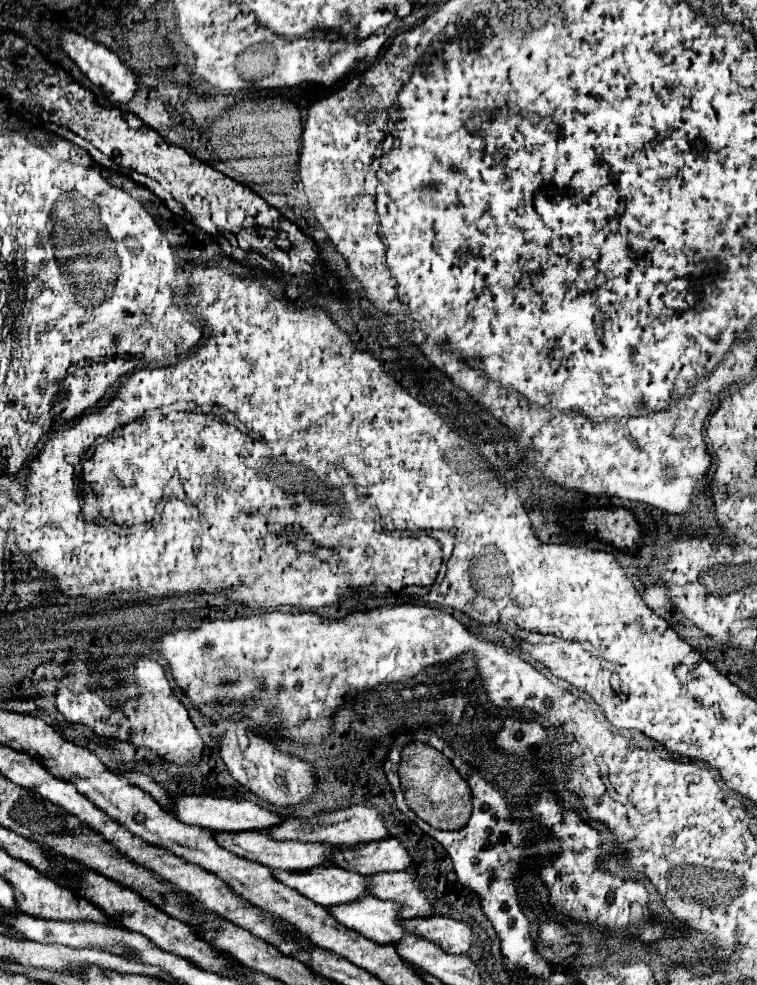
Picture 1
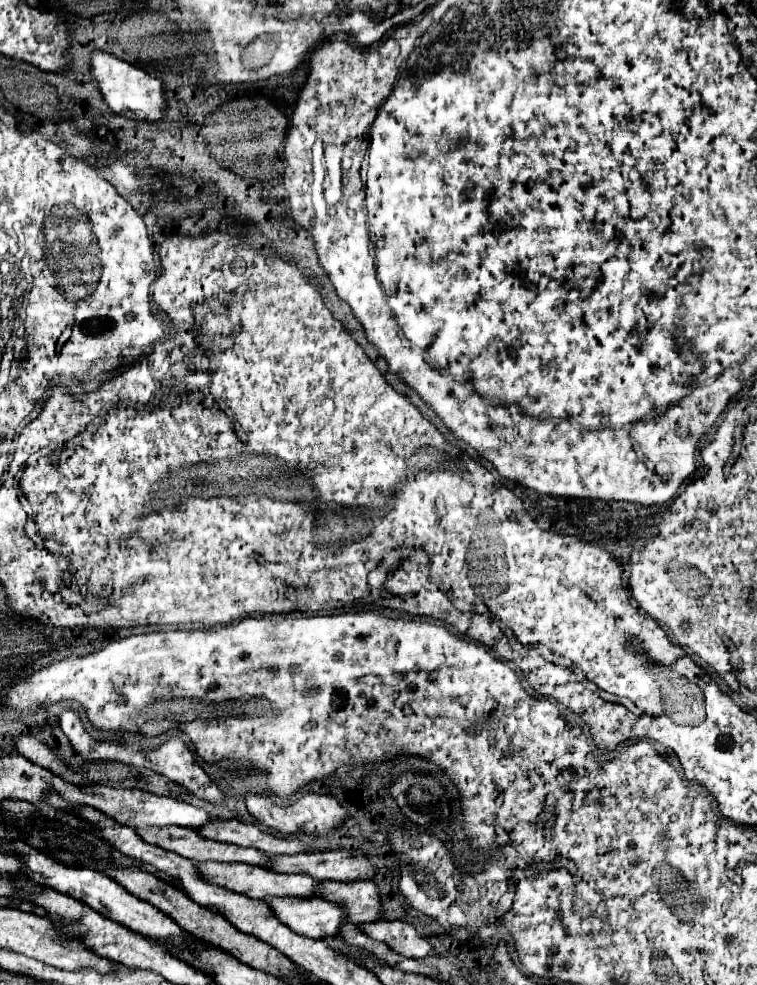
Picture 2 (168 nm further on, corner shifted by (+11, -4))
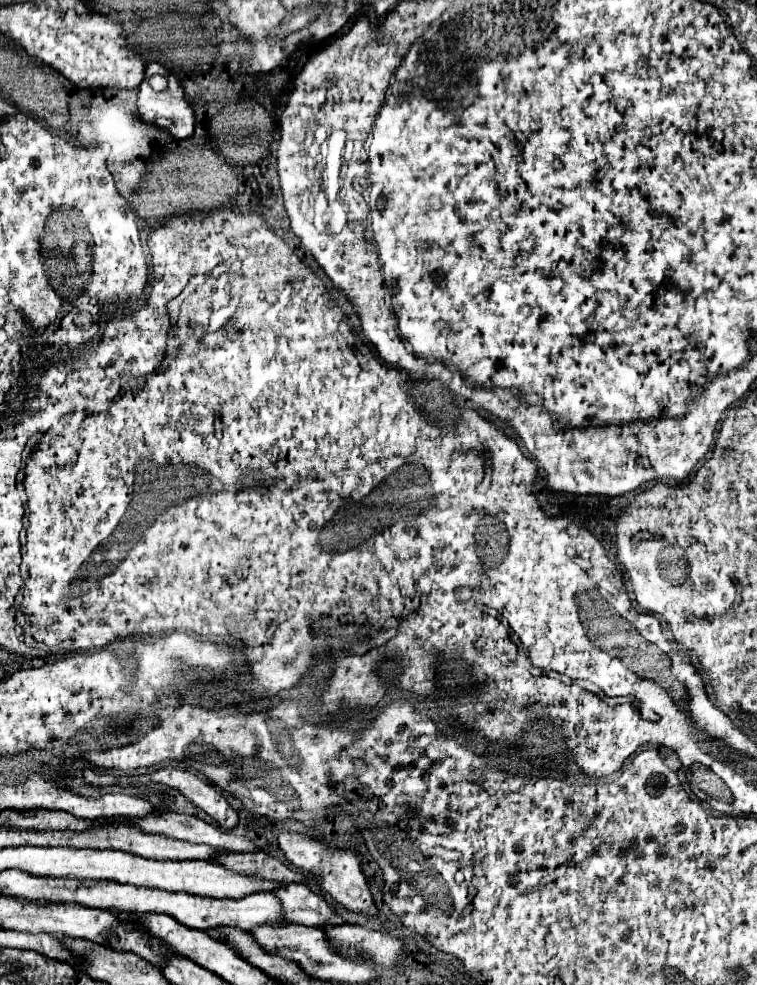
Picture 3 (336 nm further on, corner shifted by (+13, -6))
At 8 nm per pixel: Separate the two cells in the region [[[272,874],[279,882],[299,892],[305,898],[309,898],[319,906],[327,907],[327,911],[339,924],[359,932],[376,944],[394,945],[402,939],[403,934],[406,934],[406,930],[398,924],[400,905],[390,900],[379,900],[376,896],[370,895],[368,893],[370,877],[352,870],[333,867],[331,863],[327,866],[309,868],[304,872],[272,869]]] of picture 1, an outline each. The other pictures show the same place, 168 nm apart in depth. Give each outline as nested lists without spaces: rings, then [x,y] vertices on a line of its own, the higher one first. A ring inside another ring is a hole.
[[[331,863],[327,866],[309,868],[304,872],[292,872],[288,870],[272,869],[275,879],[299,892],[305,898],[309,898],[323,907],[334,907],[341,903],[354,903],[362,899],[368,893],[370,877],[360,875],[343,868],[333,867]]]
[[[367,893],[354,903],[336,904],[327,907],[339,924],[359,932],[376,944],[398,943],[406,930],[398,924],[400,905],[390,900],[379,900]]]

